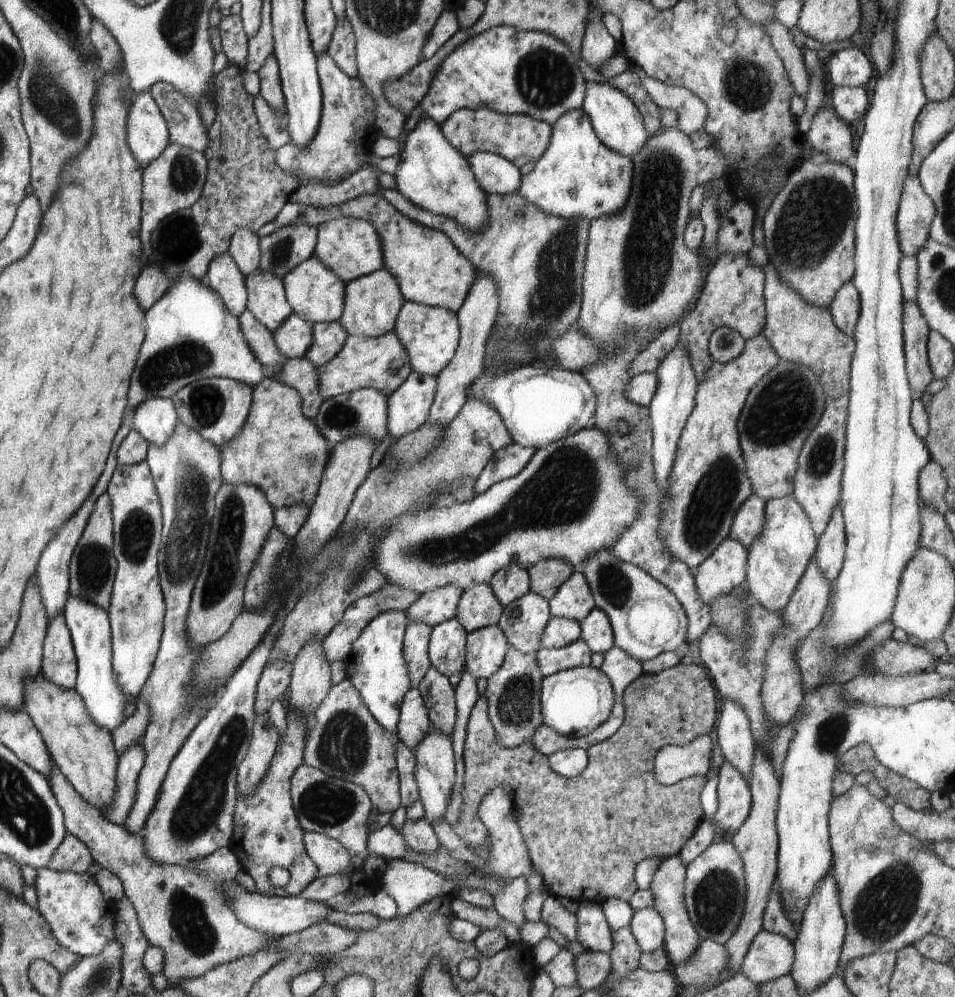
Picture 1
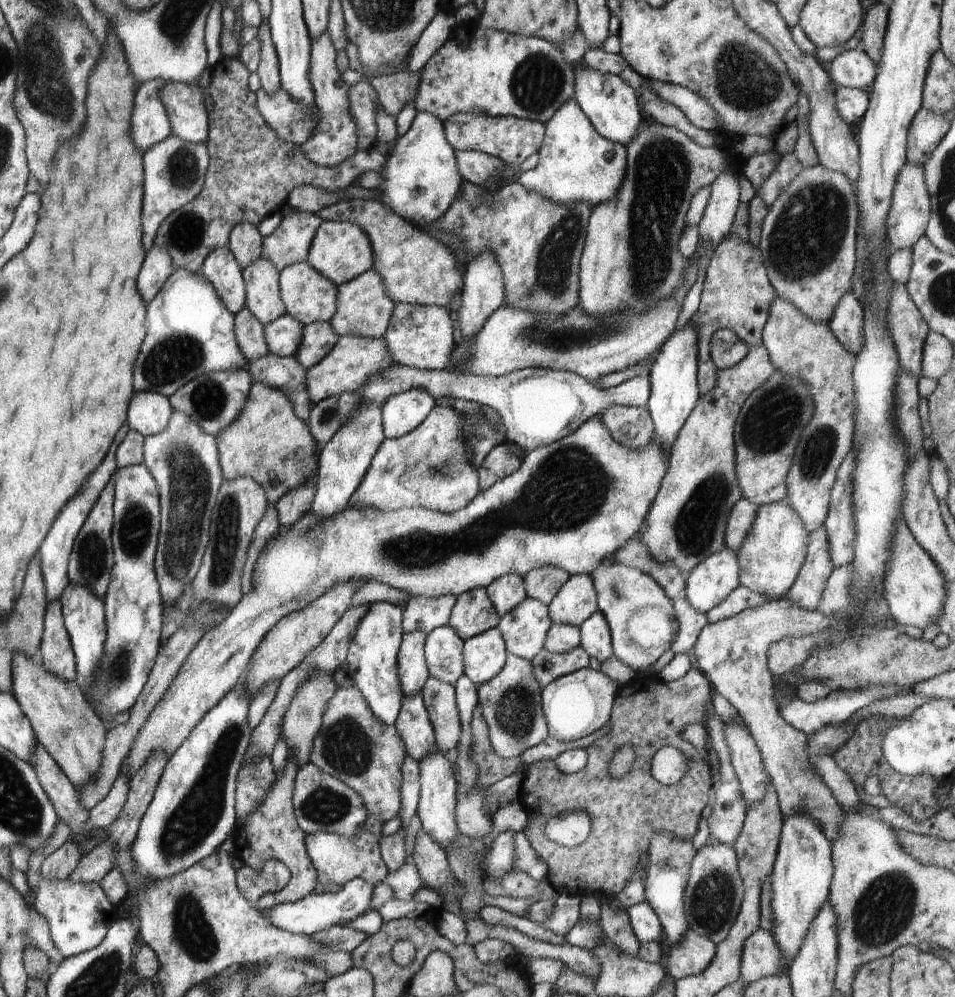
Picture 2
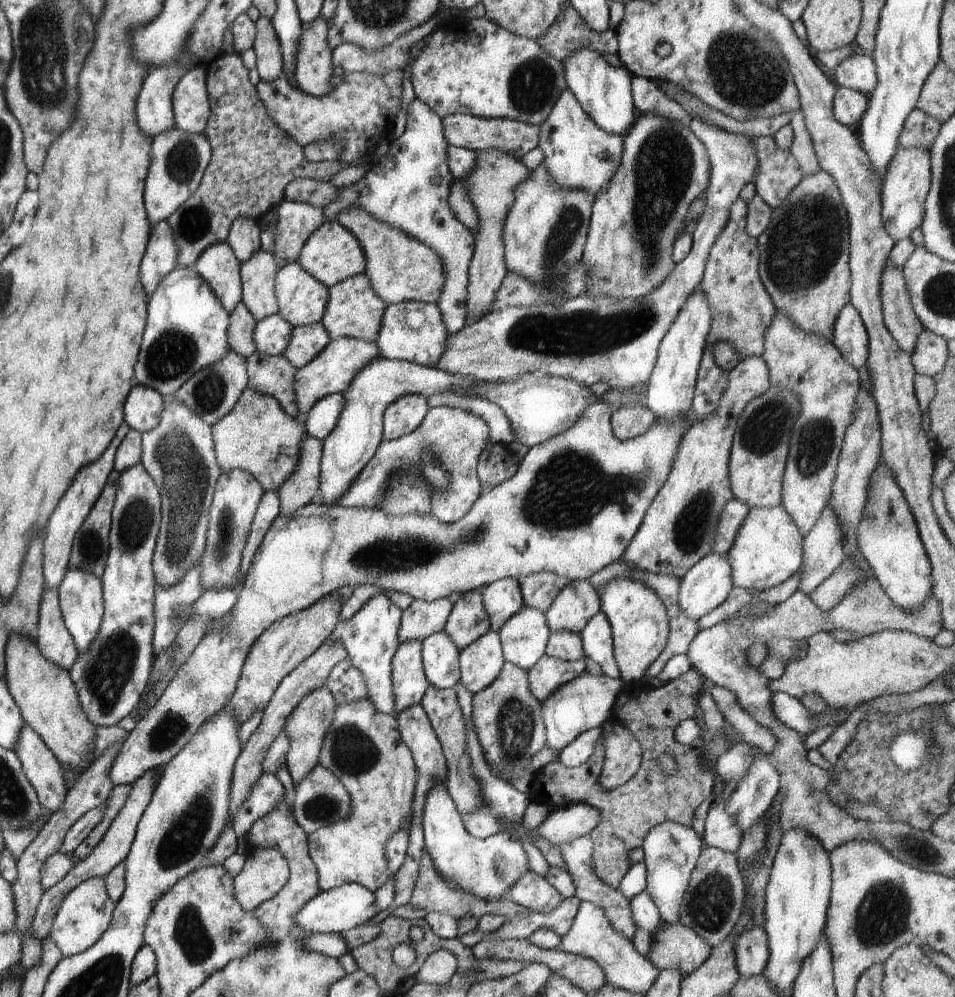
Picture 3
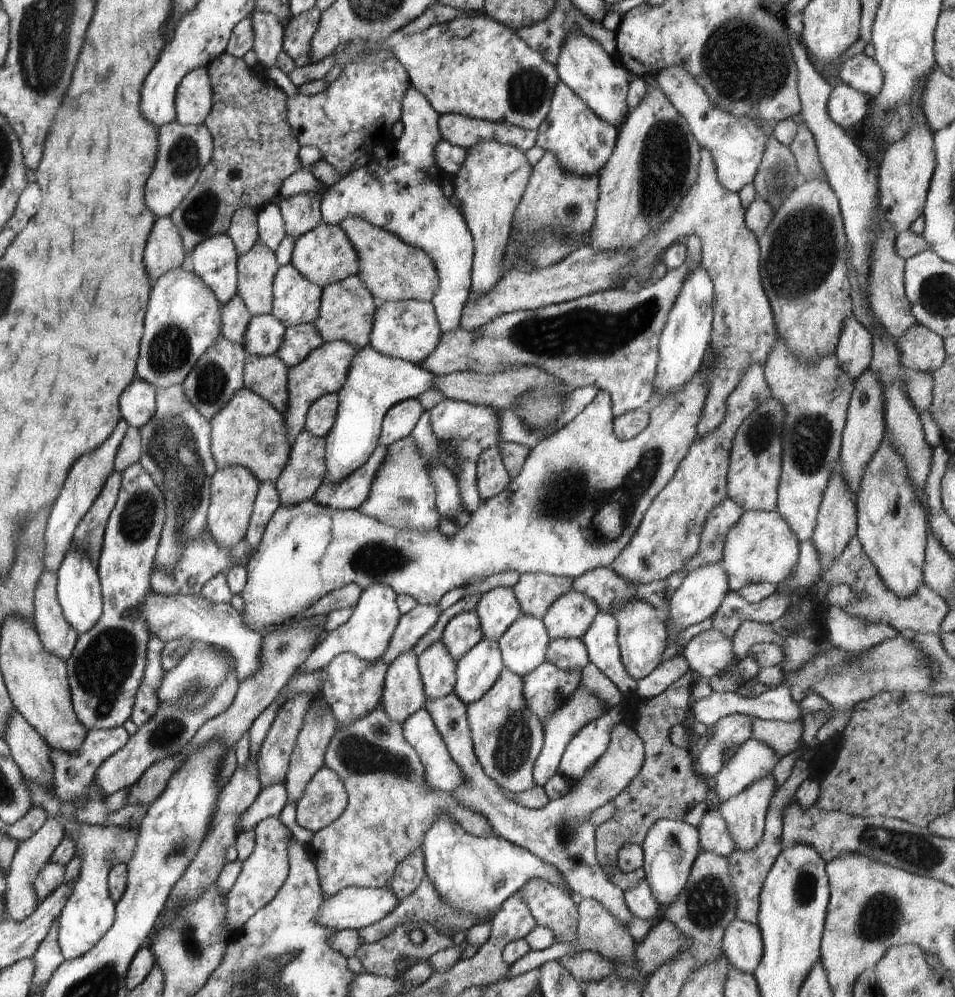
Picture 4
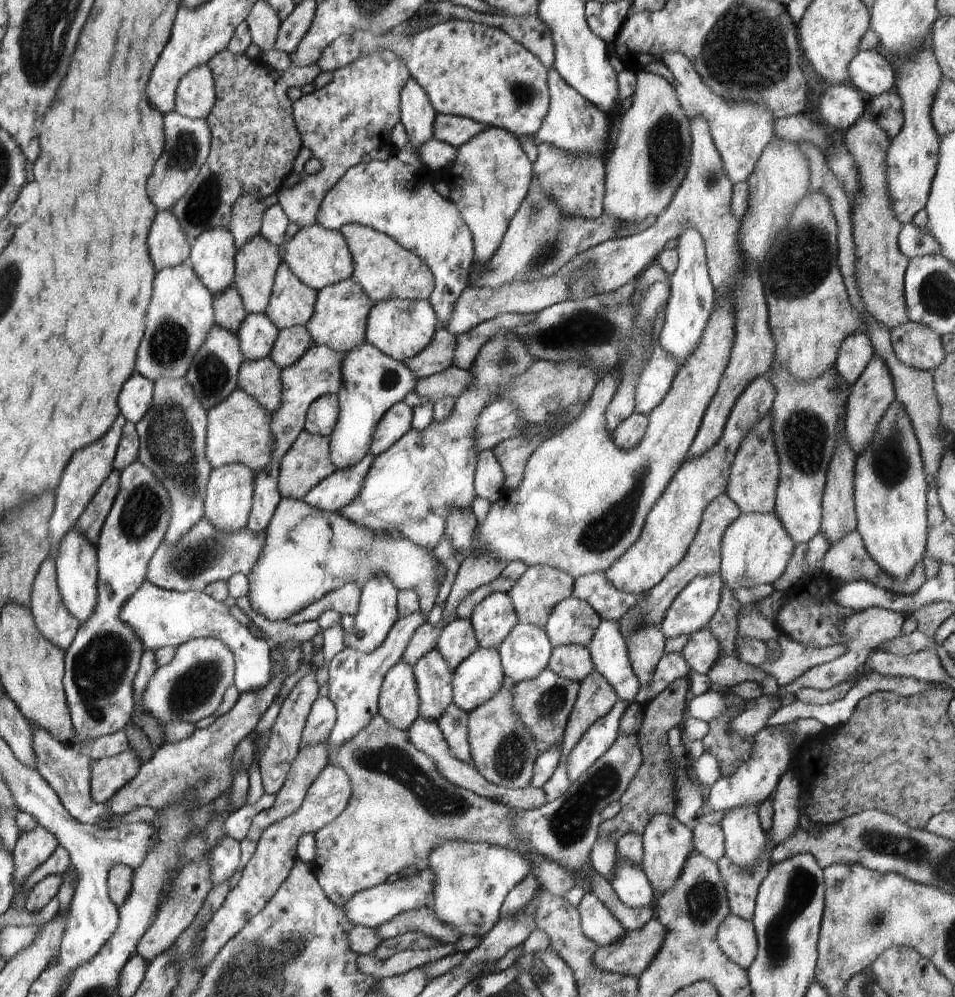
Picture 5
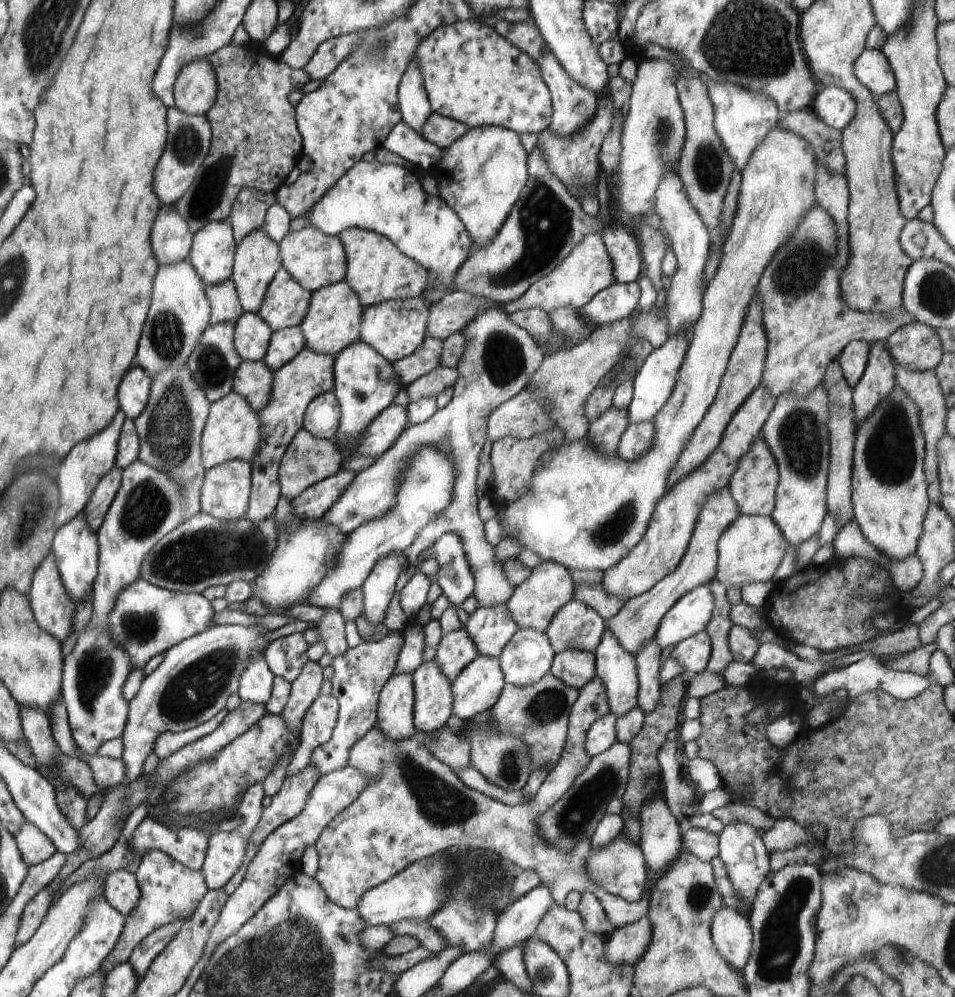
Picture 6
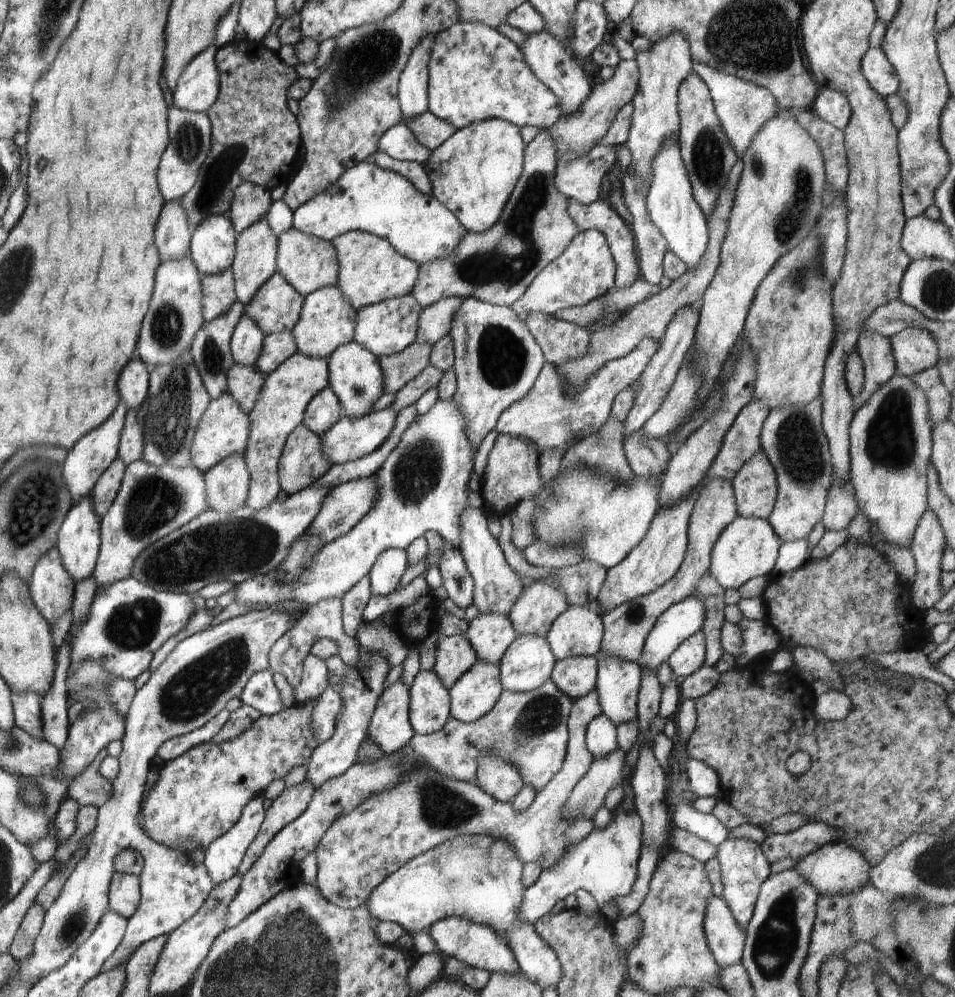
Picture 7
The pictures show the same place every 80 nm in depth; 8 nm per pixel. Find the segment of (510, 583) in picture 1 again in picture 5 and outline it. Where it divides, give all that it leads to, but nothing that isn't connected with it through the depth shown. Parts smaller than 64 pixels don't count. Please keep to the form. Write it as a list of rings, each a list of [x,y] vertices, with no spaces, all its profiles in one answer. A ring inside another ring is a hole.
[[[503,591],[483,598],[474,607],[469,619],[479,646],[496,650],[518,623],[512,601]]]

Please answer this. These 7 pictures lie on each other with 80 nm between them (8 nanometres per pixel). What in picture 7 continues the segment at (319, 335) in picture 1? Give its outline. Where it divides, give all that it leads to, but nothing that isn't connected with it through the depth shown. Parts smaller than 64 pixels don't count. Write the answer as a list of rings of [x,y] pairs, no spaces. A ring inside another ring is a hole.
[[[290,331],[266,335],[261,354],[256,359],[254,366],[266,376],[296,351],[297,346]]]

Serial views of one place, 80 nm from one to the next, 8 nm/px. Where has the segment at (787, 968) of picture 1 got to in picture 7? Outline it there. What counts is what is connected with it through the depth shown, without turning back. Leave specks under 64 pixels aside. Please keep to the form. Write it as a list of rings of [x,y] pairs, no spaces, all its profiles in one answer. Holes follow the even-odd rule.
[[[712,895],[707,902],[703,931],[707,945],[721,968],[741,962],[745,932],[719,896]]]

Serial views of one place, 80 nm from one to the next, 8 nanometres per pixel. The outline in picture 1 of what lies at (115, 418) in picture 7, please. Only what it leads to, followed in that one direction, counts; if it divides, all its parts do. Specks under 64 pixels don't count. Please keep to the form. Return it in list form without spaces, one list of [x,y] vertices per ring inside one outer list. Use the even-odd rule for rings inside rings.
[[[126,410],[126,418],[122,420],[122,426],[114,438],[114,444],[112,444],[112,452],[110,452],[110,458],[106,462],[105,469],[99,476],[99,479],[95,482],[94,488],[92,488],[90,496],[86,498],[86,502],[76,510],[76,512],[62,523],[62,528],[58,530],[58,534],[54,534],[54,538],[46,544],[46,550],[42,552],[42,558],[38,560],[38,566],[35,570],[35,575],[39,584],[39,591],[41,592],[42,602],[44,603],[47,617],[49,620],[54,618],[58,613],[63,614],[64,605],[69,594],[69,562],[74,549],[79,544],[79,538],[82,536],[83,530],[85,529],[87,520],[94,510],[96,501],[100,498],[100,495],[107,490],[111,476],[114,470],[118,468],[119,462],[117,459],[118,446],[126,438],[126,435],[132,429],[132,417],[133,412]]]

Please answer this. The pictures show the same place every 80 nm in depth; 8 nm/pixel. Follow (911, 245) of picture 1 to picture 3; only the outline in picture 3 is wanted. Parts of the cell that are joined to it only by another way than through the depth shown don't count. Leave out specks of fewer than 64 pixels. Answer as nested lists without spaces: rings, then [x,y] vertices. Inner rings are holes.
[[[904,147],[896,151],[886,167],[881,182],[881,217],[886,232],[896,241],[908,238],[916,227],[920,227],[925,211],[925,200],[931,187],[931,154],[926,147]]]

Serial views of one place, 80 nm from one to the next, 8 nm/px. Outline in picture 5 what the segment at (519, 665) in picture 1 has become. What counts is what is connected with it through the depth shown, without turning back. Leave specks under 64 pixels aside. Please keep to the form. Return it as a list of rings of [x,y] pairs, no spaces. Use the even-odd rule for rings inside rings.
[[[505,676],[503,687],[488,702],[476,707],[467,722],[472,766],[491,783],[509,789],[523,789],[531,784],[533,766],[539,752],[534,737],[511,709],[513,682]]]

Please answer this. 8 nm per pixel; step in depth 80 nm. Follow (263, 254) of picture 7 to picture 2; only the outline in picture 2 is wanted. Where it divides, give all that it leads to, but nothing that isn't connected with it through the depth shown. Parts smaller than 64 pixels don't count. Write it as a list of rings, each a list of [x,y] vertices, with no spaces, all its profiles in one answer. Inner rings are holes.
[[[257,258],[242,269],[245,307],[263,324],[286,314],[279,291],[279,270],[267,258]]]

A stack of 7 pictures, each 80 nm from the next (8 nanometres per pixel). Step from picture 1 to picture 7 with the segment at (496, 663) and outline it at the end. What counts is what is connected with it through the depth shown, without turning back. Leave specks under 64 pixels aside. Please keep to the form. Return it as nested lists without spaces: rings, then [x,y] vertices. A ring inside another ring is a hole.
[[[478,661],[449,690],[450,714],[471,723],[490,712],[502,694],[499,667]]]

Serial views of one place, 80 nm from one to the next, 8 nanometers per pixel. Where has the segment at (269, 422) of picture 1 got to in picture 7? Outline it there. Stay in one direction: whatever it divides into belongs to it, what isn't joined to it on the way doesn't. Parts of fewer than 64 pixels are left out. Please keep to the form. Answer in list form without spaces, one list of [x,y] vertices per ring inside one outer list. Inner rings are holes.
[[[227,392],[220,398],[211,399],[206,412],[200,418],[191,442],[190,458],[193,465],[205,473],[229,454],[236,453],[243,456],[247,445],[249,424],[248,415]]]

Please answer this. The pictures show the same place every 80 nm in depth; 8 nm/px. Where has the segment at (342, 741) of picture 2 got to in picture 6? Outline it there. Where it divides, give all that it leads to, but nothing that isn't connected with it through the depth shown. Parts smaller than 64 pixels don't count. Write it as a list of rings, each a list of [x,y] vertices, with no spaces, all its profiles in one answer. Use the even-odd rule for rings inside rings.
[[[595,676],[584,689],[579,690],[578,698],[572,705],[567,726],[567,741],[559,763],[546,775],[537,794],[533,796],[533,801],[528,801],[524,805],[504,804],[502,801],[468,788],[451,768],[430,754],[430,751],[416,737],[389,741],[385,739],[380,729],[372,727],[372,730],[369,730],[364,738],[355,742],[349,750],[348,761],[350,767],[367,776],[367,787],[319,834],[314,844],[319,856],[319,867],[315,879],[334,904],[356,911],[356,906],[365,892],[386,882],[413,862],[448,851],[450,848],[470,847],[482,850],[486,854],[495,853],[502,859],[507,859],[518,870],[534,871],[540,877],[541,883],[550,889],[553,902],[558,906],[564,905],[566,895],[571,890],[577,890],[580,893],[588,891],[598,897],[605,910],[606,918],[614,928],[646,917],[648,899],[635,903],[626,902],[622,897],[602,890],[589,878],[585,869],[585,858],[589,856],[591,849],[590,837],[580,839],[570,852],[563,853],[556,845],[552,846],[544,840],[537,825],[538,817],[552,808],[556,801],[570,790],[572,783],[587,767],[591,759],[585,749],[588,729],[596,719],[608,713],[609,706],[604,685]]]

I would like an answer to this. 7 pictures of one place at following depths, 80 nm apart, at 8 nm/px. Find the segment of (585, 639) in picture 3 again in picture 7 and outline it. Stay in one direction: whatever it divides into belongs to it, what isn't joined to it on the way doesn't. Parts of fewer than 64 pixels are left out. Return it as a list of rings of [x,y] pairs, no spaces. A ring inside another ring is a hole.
[[[598,654],[595,689],[602,713],[616,727],[636,719],[641,671],[636,663]]]

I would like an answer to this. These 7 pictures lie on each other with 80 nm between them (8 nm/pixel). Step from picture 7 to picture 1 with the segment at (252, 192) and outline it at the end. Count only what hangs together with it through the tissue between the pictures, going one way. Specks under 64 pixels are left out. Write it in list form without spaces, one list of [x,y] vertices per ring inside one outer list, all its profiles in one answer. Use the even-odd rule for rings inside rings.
[[[239,228],[234,232],[229,246],[229,253],[233,256],[244,276],[259,268],[259,237],[255,230]]]

